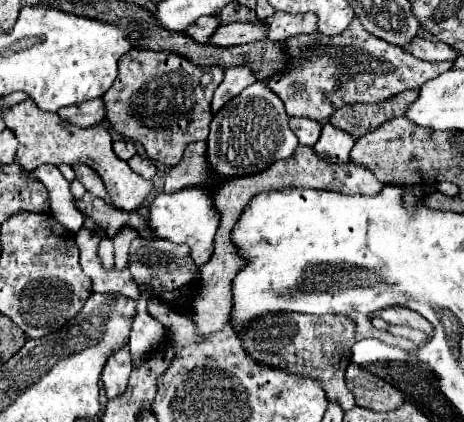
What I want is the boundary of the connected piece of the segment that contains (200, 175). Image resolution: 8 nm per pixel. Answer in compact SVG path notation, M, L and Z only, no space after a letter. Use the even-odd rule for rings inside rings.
M192 142L192 146L186 146L184 158L180 160L180 164L170 168L170 172L166 176L164 192L176 192L184 186L204 182L206 180L204 176L208 176L208 166L206 166L204 154L206 154L204 142Z

